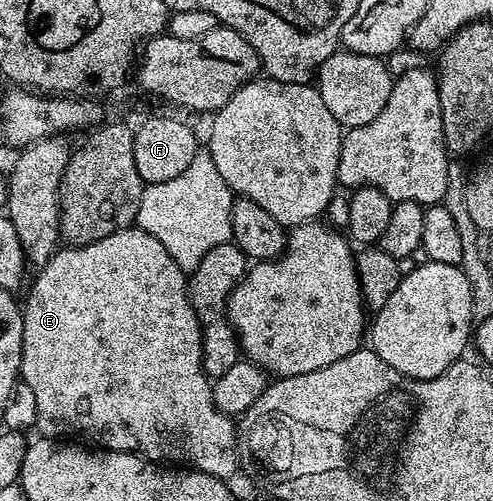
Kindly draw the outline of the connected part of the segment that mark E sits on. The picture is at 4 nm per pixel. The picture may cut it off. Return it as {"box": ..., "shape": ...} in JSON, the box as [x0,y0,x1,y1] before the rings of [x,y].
{"box":[19,228,239,480],"shape":[[[130,228],[103,236],[103,240],[95,240],[86,246],[58,249],[49,263],[40,267],[36,274],[37,279],[29,290],[29,299],[23,302],[23,352],[19,375],[23,386],[25,382],[29,389],[33,406],[37,409],[36,433],[54,440],[64,439],[64,434],[70,434],[73,437],[70,439],[84,440],[102,450],[125,450],[158,464],[191,464],[194,470],[202,470],[222,480],[232,479],[232,474],[239,467],[237,427],[230,415],[219,412],[213,406],[211,380],[201,366],[201,325],[195,316],[195,308],[191,308],[187,274],[179,268],[179,264],[175,264],[175,260],[171,260],[167,248],[163,248],[155,236]]]}

